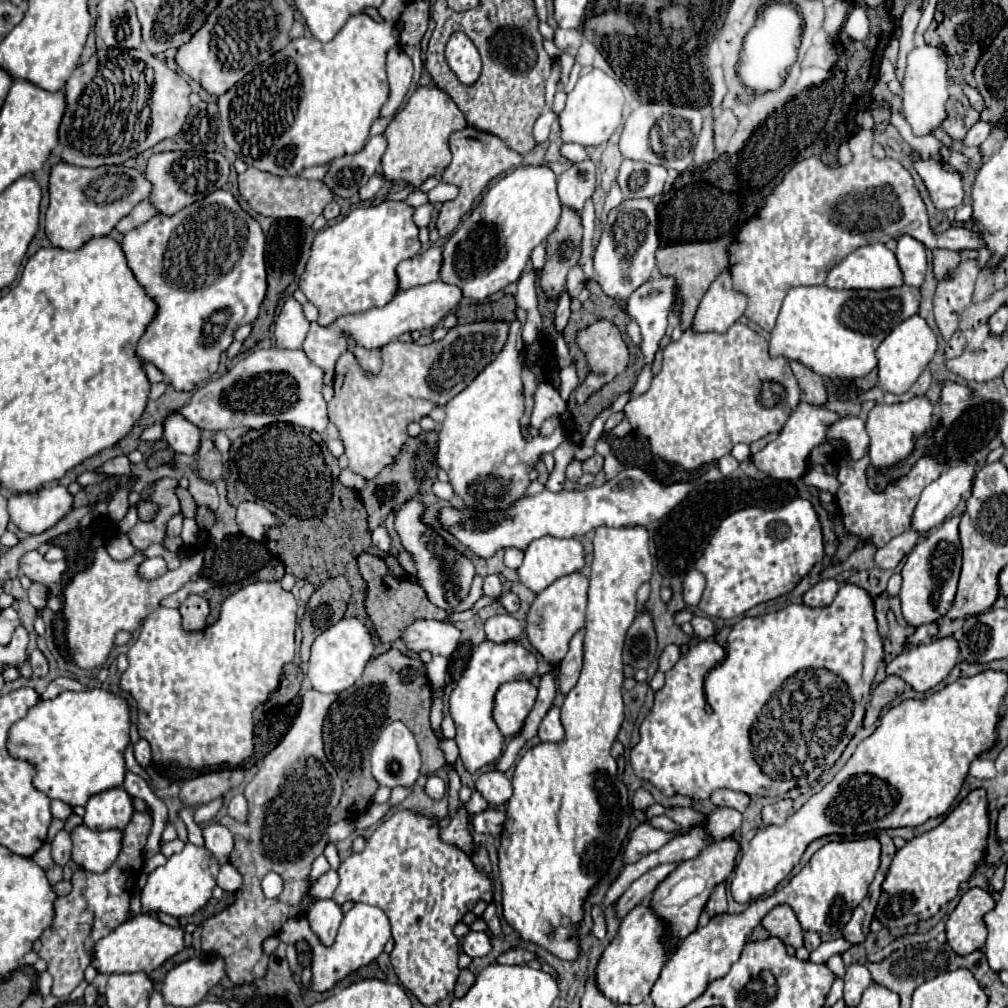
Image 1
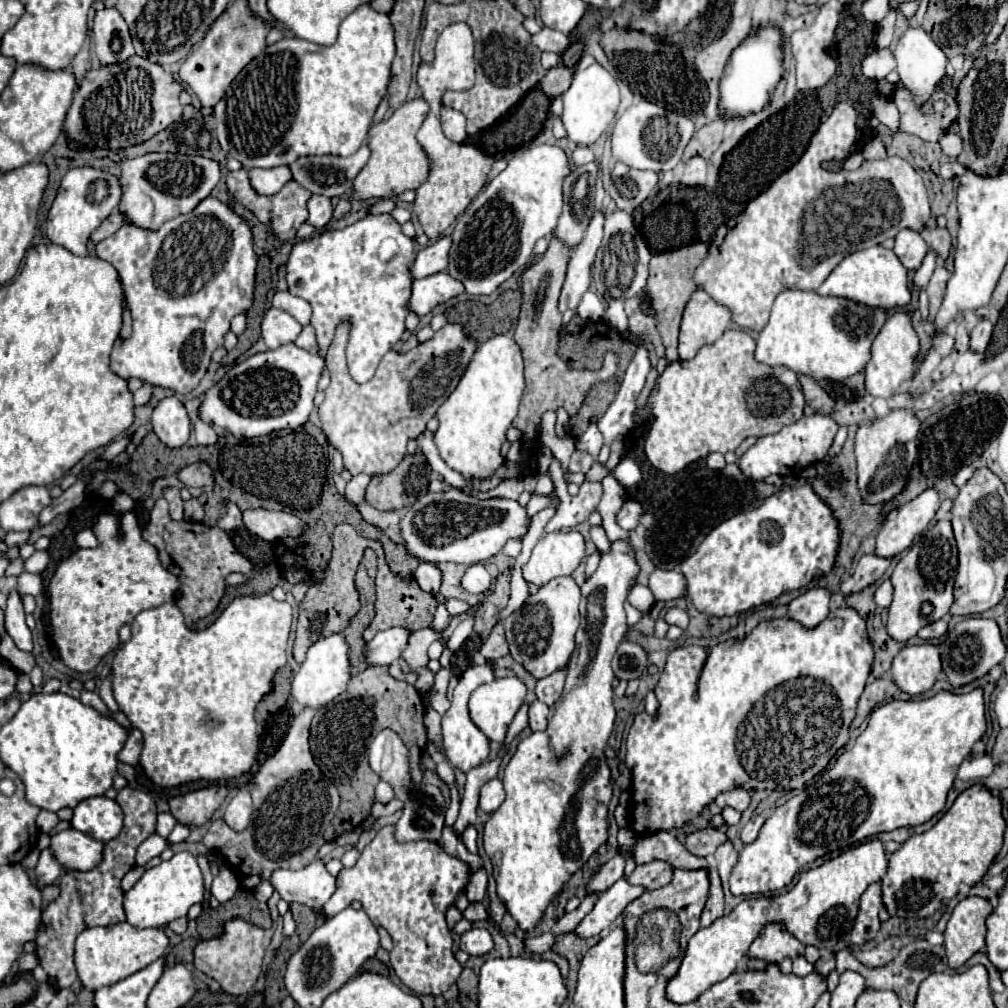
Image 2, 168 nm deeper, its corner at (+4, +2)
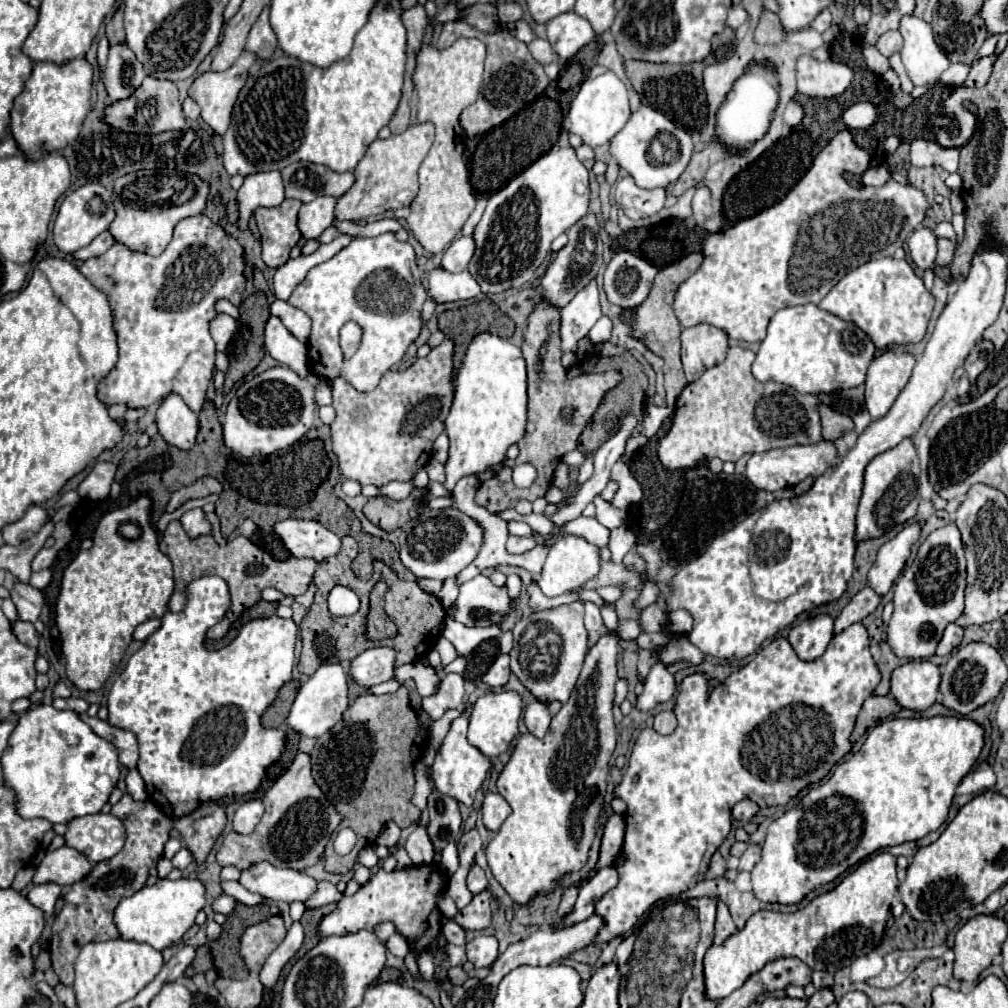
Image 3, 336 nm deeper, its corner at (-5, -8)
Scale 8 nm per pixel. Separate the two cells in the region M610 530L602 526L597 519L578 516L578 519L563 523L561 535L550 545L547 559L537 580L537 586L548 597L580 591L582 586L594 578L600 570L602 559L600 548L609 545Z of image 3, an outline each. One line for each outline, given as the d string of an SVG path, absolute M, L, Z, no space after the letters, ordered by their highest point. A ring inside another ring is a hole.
M578 516L578 519L563 523L561 534L581 536L599 549L608 546L610 540L610 530L602 526L595 517Z
M564 535L557 537L550 545L547 559L537 580L537 586L548 597L561 597L561 595L580 591L582 586L594 578L600 570L602 559L600 549L581 536Z

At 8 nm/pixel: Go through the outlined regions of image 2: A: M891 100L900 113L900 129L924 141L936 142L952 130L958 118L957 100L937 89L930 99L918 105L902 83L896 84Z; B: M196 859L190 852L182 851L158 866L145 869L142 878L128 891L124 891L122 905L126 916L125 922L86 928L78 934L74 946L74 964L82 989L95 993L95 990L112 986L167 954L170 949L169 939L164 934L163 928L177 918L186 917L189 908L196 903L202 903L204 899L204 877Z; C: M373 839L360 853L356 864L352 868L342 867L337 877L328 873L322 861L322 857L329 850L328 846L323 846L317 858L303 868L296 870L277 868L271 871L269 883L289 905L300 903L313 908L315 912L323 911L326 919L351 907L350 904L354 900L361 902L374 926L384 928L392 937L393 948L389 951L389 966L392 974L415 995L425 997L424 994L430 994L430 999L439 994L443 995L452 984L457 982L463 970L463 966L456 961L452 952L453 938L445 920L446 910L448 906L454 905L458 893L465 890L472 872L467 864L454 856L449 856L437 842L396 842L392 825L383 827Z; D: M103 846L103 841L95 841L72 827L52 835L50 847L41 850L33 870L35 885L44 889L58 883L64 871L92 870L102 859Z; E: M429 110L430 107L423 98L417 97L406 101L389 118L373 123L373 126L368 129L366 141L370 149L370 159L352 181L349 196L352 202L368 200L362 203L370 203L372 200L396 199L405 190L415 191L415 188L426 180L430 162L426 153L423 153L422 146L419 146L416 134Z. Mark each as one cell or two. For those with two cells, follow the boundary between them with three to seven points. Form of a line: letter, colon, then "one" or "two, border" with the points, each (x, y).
A: one
B: two, border (125, 922), (127, 921), (134, 928), (157, 927), (162, 929)
C: two, border (337, 877), (335, 880), (335, 890), (323, 904), (323, 910)
D: two, border (49, 847), (53, 858), (64, 870)
E: one

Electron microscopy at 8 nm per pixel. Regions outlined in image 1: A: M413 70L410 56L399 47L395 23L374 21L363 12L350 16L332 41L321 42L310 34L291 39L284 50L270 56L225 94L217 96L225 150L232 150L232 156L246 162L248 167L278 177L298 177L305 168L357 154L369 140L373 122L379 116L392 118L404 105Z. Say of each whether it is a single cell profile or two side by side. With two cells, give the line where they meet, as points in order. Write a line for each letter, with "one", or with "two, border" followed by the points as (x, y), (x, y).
A: two, border (398, 45), (393, 45), (386, 52), (384, 67), (388, 94), (379, 111), (381, 115)

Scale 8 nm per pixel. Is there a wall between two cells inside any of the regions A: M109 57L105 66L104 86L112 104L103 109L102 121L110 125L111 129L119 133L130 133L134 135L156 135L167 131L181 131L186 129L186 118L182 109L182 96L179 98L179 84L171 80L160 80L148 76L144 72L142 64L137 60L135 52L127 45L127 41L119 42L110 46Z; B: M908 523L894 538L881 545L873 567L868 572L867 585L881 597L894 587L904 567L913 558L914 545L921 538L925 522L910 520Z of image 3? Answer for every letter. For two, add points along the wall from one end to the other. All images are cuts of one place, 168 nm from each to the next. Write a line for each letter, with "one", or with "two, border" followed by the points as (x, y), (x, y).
A: two, border (146, 75), (126, 98), (112, 101)
B: one

